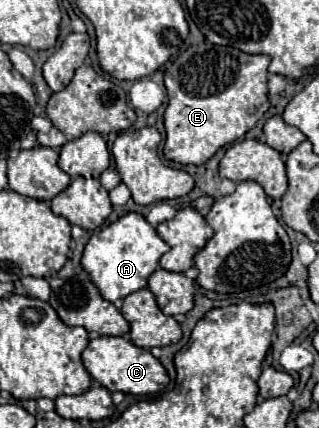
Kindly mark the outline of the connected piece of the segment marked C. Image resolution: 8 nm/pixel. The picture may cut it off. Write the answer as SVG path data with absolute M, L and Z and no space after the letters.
M96 337L82 351L82 363L90 377L98 381L108 391L132 393L132 395L152 395L168 385L168 373L162 363L148 351L136 347L124 337Z

